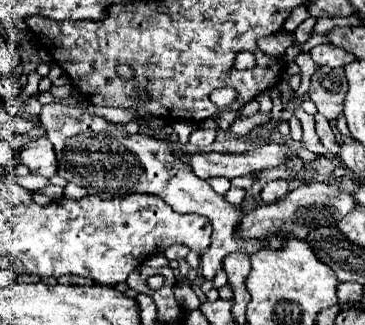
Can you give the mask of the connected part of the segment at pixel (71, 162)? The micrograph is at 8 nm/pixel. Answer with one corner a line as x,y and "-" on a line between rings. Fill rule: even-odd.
52,102
48,106
44,106
44,110
40,112
40,120
42,124
46,126
48,130
48,140
54,144
54,150
58,154
58,174
62,178
66,178
68,182
74,182
78,186
84,186
92,192
88,194
94,194
94,196
100,196
100,198
118,198
118,196
124,196
124,194
132,194
132,192
140,192
140,194
154,194
154,196
160,196
162,200
166,200
176,212
196,212
196,214
202,214
206,218
210,218
212,222
212,244
208,246
208,250
200,256
200,264
202,264
202,276
206,280
212,280
216,276
216,272
222,270
222,258
226,254
230,254
232,250
246,250
248,254
252,254
254,250
258,250
258,242
256,240
234,240
234,230
238,226
238,222
242,220
244,212
238,208
238,206
232,206
224,200
222,194
216,194
208,184
206,180
198,178
190,166
186,166
186,162
182,162
174,152
172,152
172,146
170,142
164,142
164,140
158,140
154,136
148,136
148,134
128,134
124,124
114,124
114,122
108,122
104,120
102,116
96,116
92,112
88,112
88,108
80,108
80,106
62,106
58,102

